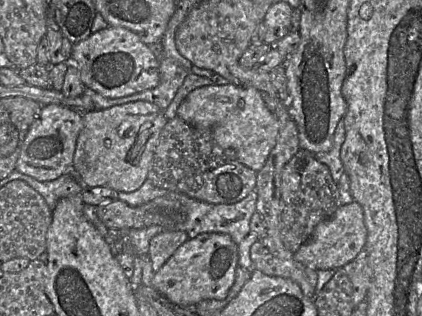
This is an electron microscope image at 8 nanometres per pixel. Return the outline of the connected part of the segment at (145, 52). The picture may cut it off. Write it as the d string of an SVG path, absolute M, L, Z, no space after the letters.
M108 26L91 34L87 39L72 46L71 58L76 61L76 67L80 72L83 84L106 98L115 99L126 97L153 89L160 83L160 62L158 62L155 55L140 40L137 34L124 27Z

